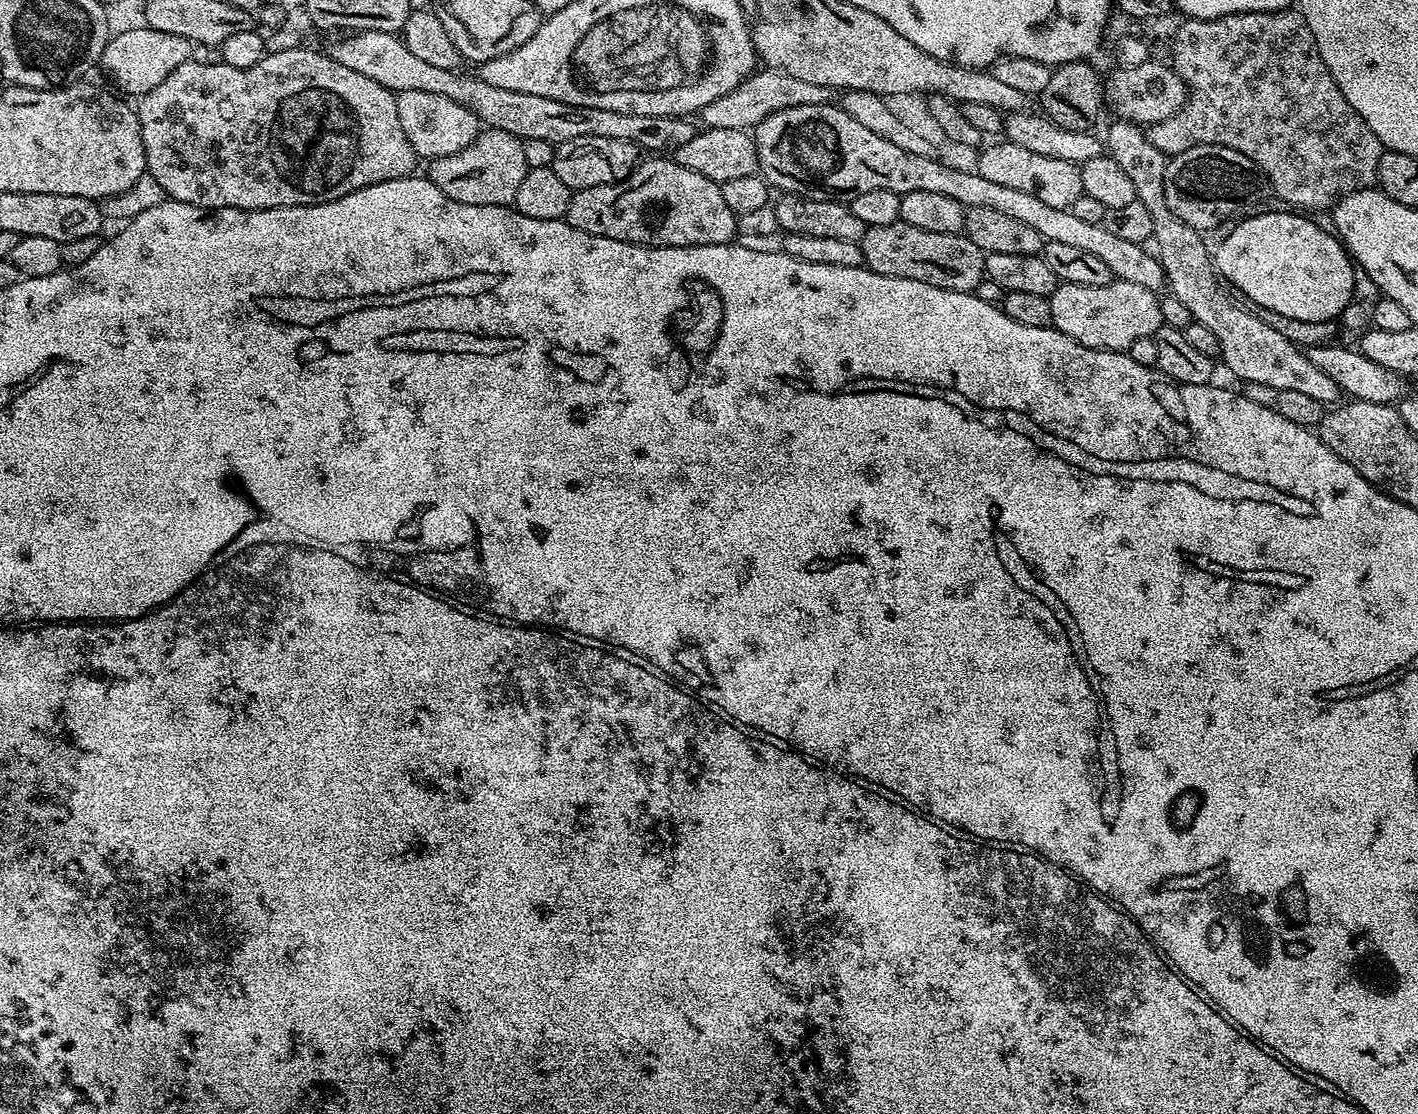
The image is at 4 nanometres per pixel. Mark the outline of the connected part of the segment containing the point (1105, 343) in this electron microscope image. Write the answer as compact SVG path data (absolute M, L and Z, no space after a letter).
M1113 279L1106 286L1078 286L1060 282L1048 301L1052 322L1058 331L1082 346L1101 348L1104 352L1123 352L1130 342L1155 336L1162 327L1160 296L1146 290L1146 286L1134 286L1134 282Z

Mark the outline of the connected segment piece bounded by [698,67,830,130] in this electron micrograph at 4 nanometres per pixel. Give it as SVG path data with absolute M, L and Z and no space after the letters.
M765 67L764 72L760 71L753 71L751 76L746 77L734 90L730 90L730 94L722 94L722 98L714 98L710 106L706 106L699 112L699 123L704 128L718 130L752 130L767 116L778 110L790 110L790 106L829 103L829 89L814 86L814 82L802 82L802 78L793 78L790 74L779 72L777 68Z

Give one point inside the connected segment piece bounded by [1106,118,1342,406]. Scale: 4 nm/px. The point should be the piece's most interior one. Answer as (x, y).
(1255, 352)

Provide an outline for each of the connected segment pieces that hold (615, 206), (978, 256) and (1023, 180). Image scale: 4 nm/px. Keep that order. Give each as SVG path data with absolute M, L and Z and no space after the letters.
M672 158L645 159L637 164L634 171L625 180L620 180L617 184L575 189L570 198L570 206L566 210L564 219L567 220L570 226L574 226L574 230L586 230L586 234L598 234L602 238L614 238L627 244L643 244L658 248L685 248L691 244L730 244L738 236L738 217L730 210L730 206L726 206L726 198L722 198L720 185L715 184L710 178L706 178L702 174L694 174L694 170L686 170L686 166L676 163L675 159Z
M899 219L890 226L865 227L864 237L858 243L864 259L863 267L878 274L910 278L951 292L970 293L975 293L978 282L986 278L986 253L963 234L934 234L930 230L918 230L918 226L910 226Z
M992 142L989 143L992 144L989 148L984 146L979 149L978 155L980 157L977 158L976 164L974 164L974 171L982 178L1001 186L1011 186L1014 190L1023 190L1024 193L1030 194L1050 206L1058 206L1059 208L1071 209L1072 204L1078 202L1078 198L1084 195L1079 164L1061 162L1059 158L1046 158L1042 154L1033 154L1032 151L1026 150L1026 146L1018 146L1007 142L996 143L1000 142Z

